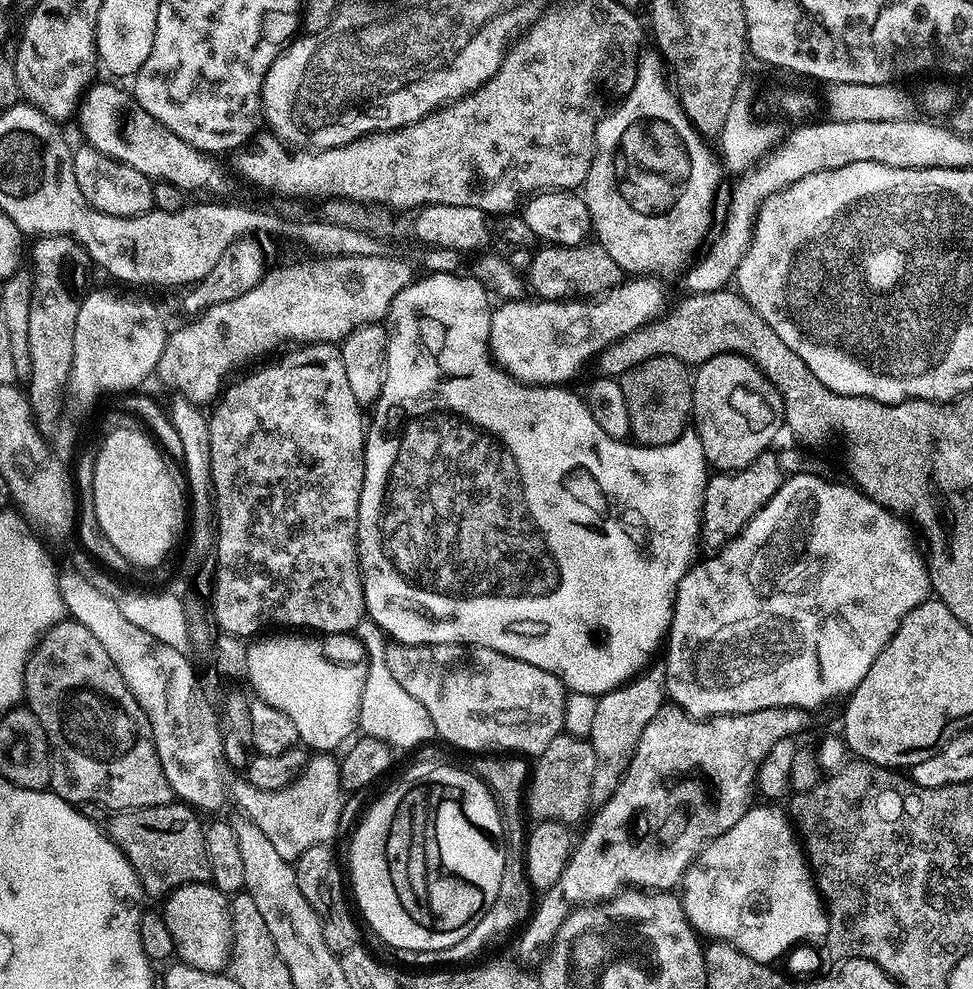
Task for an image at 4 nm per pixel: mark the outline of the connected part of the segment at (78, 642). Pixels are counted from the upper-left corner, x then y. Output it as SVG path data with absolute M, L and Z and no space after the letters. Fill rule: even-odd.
M71 618L59 620L54 627L49 628L37 642L36 648L28 656L28 661L24 667L24 694L23 699L26 701L26 707L33 712L42 722L42 730L46 730L48 739L48 750L52 753L52 782L51 791L62 797L66 803L73 806L85 806L84 804L101 804L102 807L108 808L112 812L127 812L130 808L149 808L150 806L162 806L163 804L173 803L174 797L170 782L166 782L166 774L162 770L162 762L158 762L158 750L154 746L154 738L150 730L150 722L146 714L138 706L134 694L126 686L122 674L110 662L110 654L106 654L105 648L82 626L78 621Z

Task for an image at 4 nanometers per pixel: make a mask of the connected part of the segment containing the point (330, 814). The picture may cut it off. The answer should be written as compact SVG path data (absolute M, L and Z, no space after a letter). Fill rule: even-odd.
M316 754L300 768L298 775L284 788L266 792L256 789L240 778L233 786L236 804L241 813L249 816L270 838L274 850L282 854L290 862L295 862L300 855L315 844L328 844L336 836L340 828L340 811L344 808L342 789L340 786L340 765L337 757L332 754ZM342 796L342 797L340 797Z

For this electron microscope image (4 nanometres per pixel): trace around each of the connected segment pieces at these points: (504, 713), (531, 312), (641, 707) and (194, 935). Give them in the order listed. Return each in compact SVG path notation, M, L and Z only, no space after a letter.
M392 642L389 645L388 649L383 649L382 655L391 683L395 687L406 690L406 694L410 694L410 698L414 698L418 702L422 702L422 706L426 706L426 714L430 714L432 731L437 737L441 736L446 743L453 744L454 747L461 748L464 752L472 752L471 754L496 754L503 750L508 754L523 754L525 757L535 758L539 756L542 750L546 750L546 746L550 746L550 742L554 742L556 736L561 735L565 731L565 712L567 710L569 693L557 676L550 674L546 670L538 670L538 666L530 666L530 662L522 662L518 658L510 658L493 648L478 648L466 644L397 644Z
M570 298L565 299L563 303L537 303L537 308L515 308L512 304L504 304L501 308L497 307L492 313L492 325L490 326L490 334L488 335L487 345L493 353L495 353L494 360L499 367L503 368L508 375L512 376L522 384L529 386L564 386L569 383L568 379L587 362L588 359L599 357L600 353L604 351L604 347L596 342L596 316L586 316L586 312L576 312L576 306L570 306Z
M652 666L641 672L636 679L629 680L621 688L616 688L612 692L606 692L597 699L596 709L594 710L594 722L588 732L588 736L592 741L592 749L596 755L596 769L594 770L594 782L592 783L593 805L604 805L616 793L620 785L620 779L624 776L632 756L636 753L636 747L642 738L642 730L646 730L650 718L654 718L654 714L658 714L658 710L664 707L667 694L668 687L666 686L666 674L663 667Z
M210 882L187 884L173 890L163 904L162 915L176 947L175 959L179 963L194 966L194 970L224 972L232 956L232 919L226 893Z

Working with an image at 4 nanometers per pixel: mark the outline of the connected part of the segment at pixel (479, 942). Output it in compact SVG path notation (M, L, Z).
M509 859L502 870L502 882L498 886L498 898L494 898L494 906L486 910L482 922L462 938L462 942L454 942L454 946L446 946L446 950L399 950L398 958L404 964L417 964L420 968L432 968L435 964L456 964L459 960L468 960L476 956L488 944L491 936L500 936L511 930L515 924L523 925L529 919L534 908L534 889L528 883L528 871L519 859Z

